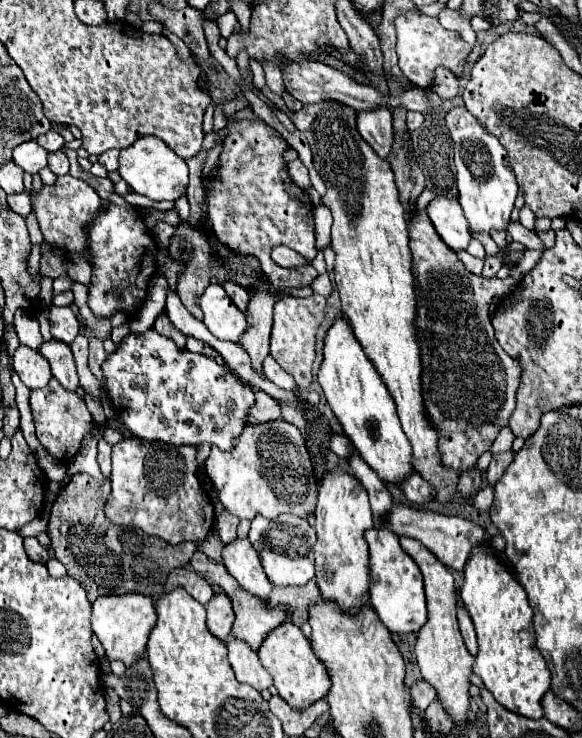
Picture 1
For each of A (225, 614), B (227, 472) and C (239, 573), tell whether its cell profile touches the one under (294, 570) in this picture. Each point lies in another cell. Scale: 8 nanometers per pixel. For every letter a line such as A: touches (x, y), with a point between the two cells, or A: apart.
A: apart
B: touches (279, 514)
C: touches (260, 562)

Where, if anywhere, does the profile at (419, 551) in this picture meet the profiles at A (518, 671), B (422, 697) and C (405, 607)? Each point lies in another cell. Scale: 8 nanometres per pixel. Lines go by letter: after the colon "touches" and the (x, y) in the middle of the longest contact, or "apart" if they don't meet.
A: touches (473, 664)
B: touches (431, 685)
C: touches (422, 580)

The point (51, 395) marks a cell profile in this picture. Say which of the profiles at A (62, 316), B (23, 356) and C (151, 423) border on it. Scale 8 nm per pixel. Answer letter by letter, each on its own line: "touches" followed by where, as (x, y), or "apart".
A: apart
B: touches (42, 387)
C: apart

